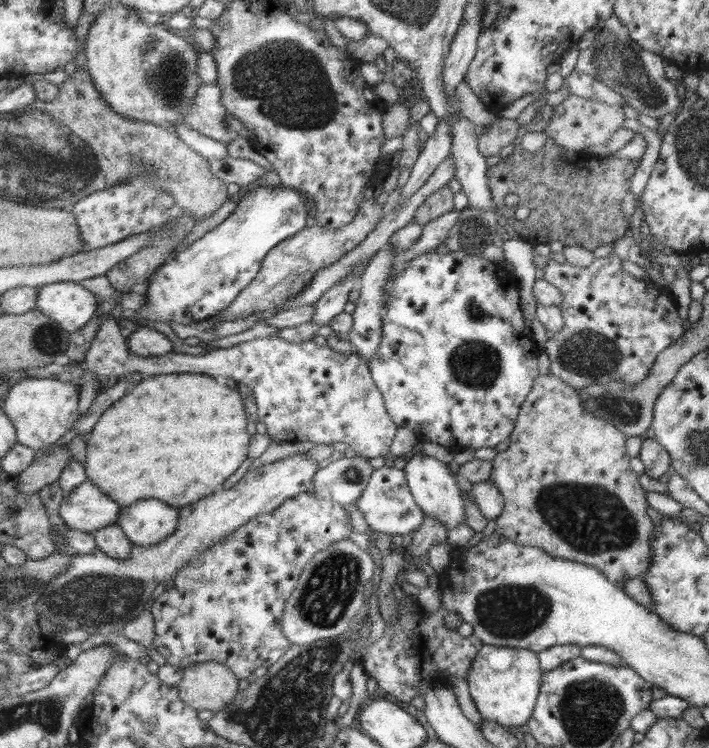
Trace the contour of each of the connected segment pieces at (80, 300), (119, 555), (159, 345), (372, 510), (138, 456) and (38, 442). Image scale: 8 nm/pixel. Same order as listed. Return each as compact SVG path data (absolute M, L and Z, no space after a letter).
M75 282L43 285L37 297L37 308L70 333L87 326L97 316L99 306L95 294Z
M105 526L93 531L97 547L107 556L117 560L129 560L133 556L133 541L127 537L126 532L119 526Z
M141 326L131 333L126 341L129 348L140 357L165 356L176 346L171 338L147 326Z
M383 466L374 470L365 493L357 502L357 507L361 509L373 531L384 532L391 536L414 533L425 524L427 516L409 489L404 469L395 467Z
M205 374L149 375L99 419L86 445L87 477L111 499L125 506L156 499L185 508L220 490L239 466L250 458L250 437L241 396L234 384Z
M29 377L11 386L2 408L16 425L19 443L35 450L45 448L55 444L63 434L67 435L80 418L79 388L55 377Z

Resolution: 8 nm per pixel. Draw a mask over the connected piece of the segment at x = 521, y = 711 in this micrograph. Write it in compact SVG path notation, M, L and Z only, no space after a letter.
M482 645L465 678L473 704L483 719L502 727L523 726L531 716L542 675L536 653L523 648L507 647L509 668L493 670L489 664L493 652L495 652L493 646Z

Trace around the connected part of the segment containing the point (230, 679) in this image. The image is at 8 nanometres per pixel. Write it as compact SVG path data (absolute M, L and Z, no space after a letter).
M209 660L183 671L182 681L177 686L181 700L198 711L218 713L233 703L240 692L240 678L226 664Z

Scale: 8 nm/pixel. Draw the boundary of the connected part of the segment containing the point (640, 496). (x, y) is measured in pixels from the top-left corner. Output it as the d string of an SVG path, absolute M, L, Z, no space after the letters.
M543 374L537 375L532 382L532 387L530 391L526 394L525 400L520 404L518 415L516 416L516 421L514 422L514 427L512 428L512 434L509 436L509 445L507 448L501 452L495 454L493 459L490 461L492 464L490 476L488 477L489 482L493 487L497 487L499 493L504 501L504 510L500 513L500 516L497 516L495 520L495 536L501 536L501 538L505 538L505 540L513 541L515 544L531 546L533 548L539 548L539 550L544 551L545 554L551 556L553 558L559 558L563 560L571 560L573 562L580 562L583 564L588 564L589 566L595 567L603 576L606 576L606 579L617 585L618 587L622 588L622 582L628 578L635 578L639 577L642 578L642 574L646 571L646 568L649 566L649 561L651 561L651 540L655 538L655 532L653 527L653 522L648 518L646 515L646 509L649 508L646 499L645 499L645 492L641 489L641 486L638 484L637 476L635 473L632 472L631 467L629 467L629 456L625 453L625 444L623 443L626 440L626 437L623 436L612 424L608 424L602 418L598 416L591 416L581 404L581 401L578 399L576 389L573 388L571 385L563 382L557 376L553 376L552 374Z

